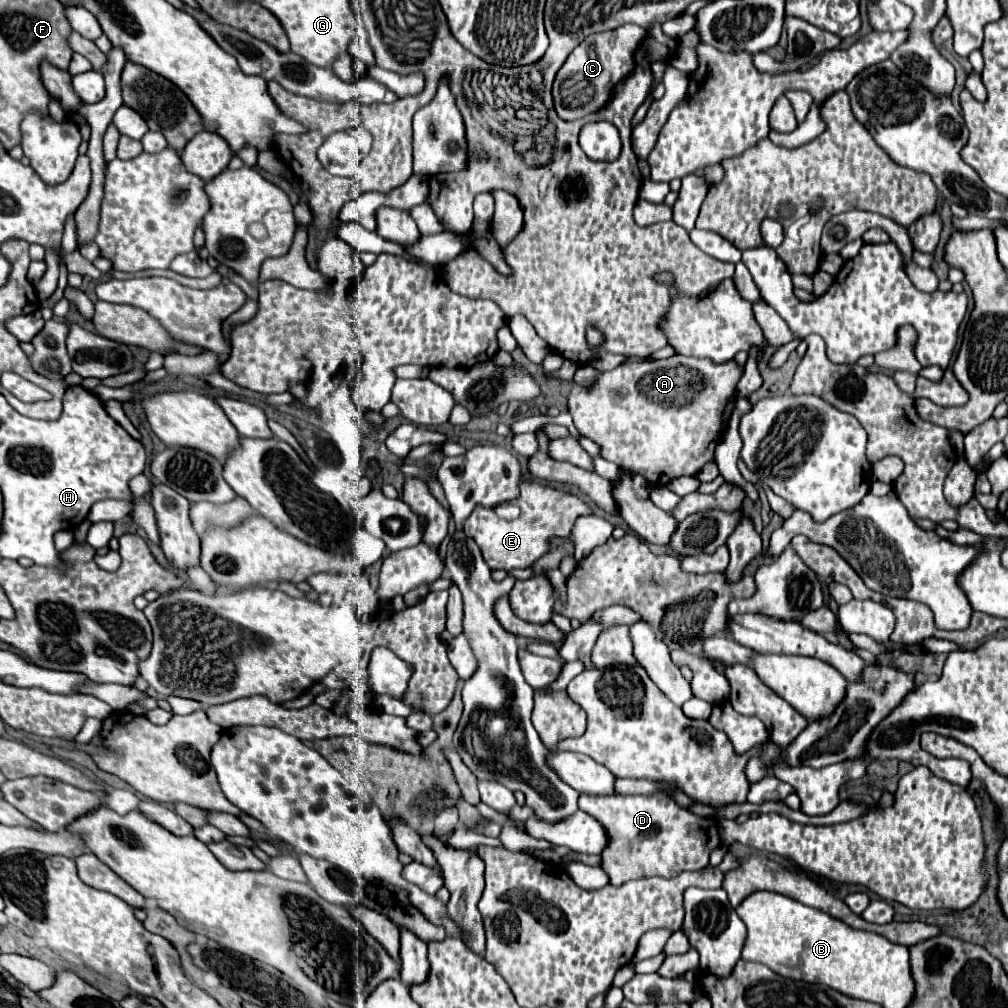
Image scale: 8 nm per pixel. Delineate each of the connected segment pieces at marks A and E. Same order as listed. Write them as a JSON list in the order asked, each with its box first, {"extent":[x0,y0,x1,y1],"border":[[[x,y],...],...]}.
[{"extent":[568,355,744,485],"border":[[[674,355],[658,361],[628,361],[598,377],[592,389],[572,387],[568,395],[568,411],[576,429],[602,447],[602,457],[616,463],[622,471],[642,475],[648,483],[668,485],[682,475],[696,475],[706,463],[714,461],[714,449],[726,429],[724,411],[730,399],[730,415],[736,399],[736,385],[744,369],[736,363],[712,363],[710,359],[694,359]]]},{"extent":[464,481,590,571],"border":[[[524,481],[520,485],[520,495],[516,499],[516,505],[520,507],[522,513],[514,521],[506,521],[498,517],[496,511],[492,509],[476,507],[474,515],[470,515],[470,519],[466,519],[464,523],[464,533],[476,541],[490,569],[510,571],[510,569],[530,567],[530,563],[534,563],[548,551],[550,537],[570,537],[574,519],[584,513],[586,515],[590,513],[590,507],[578,497],[530,481]]]}]

